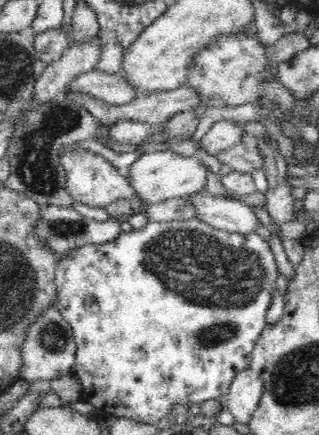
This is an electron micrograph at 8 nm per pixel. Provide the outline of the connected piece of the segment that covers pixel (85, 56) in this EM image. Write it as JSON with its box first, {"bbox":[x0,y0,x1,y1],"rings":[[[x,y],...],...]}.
{"bbox":[36,34,103,103],"rings":[[[98,34],[84,42],[75,41],[56,62],[45,67],[45,72],[36,82],[36,101],[48,103],[64,94],[74,78],[94,70],[98,70],[103,40]]]}

